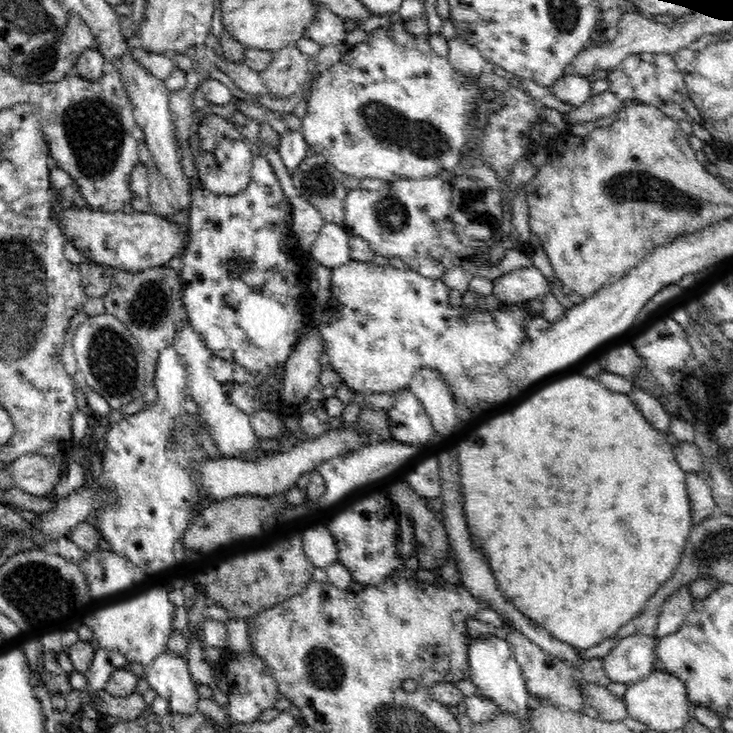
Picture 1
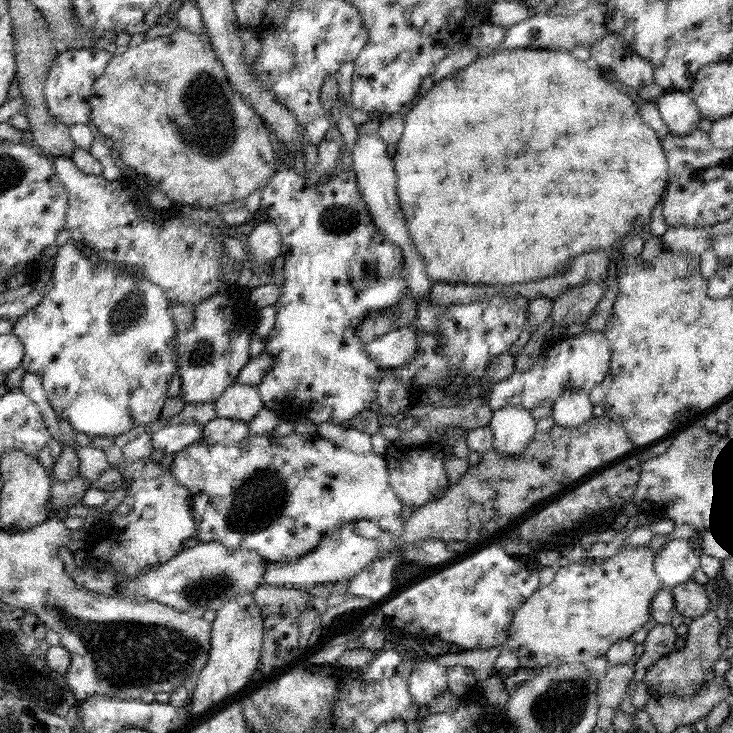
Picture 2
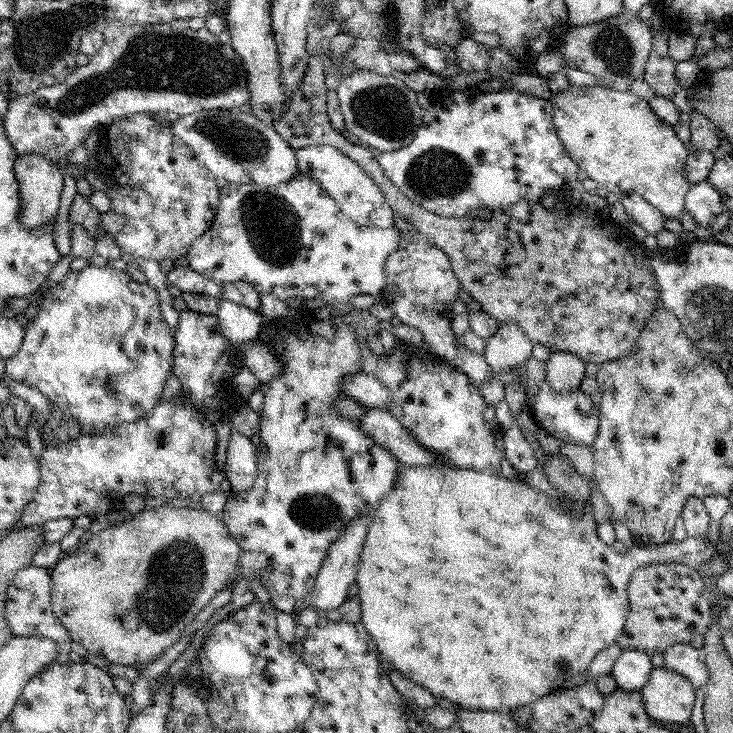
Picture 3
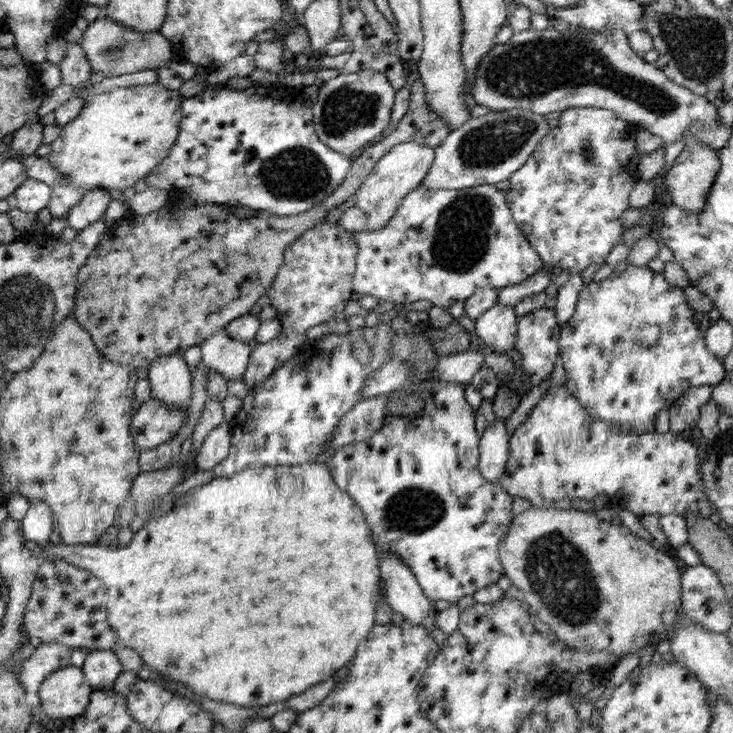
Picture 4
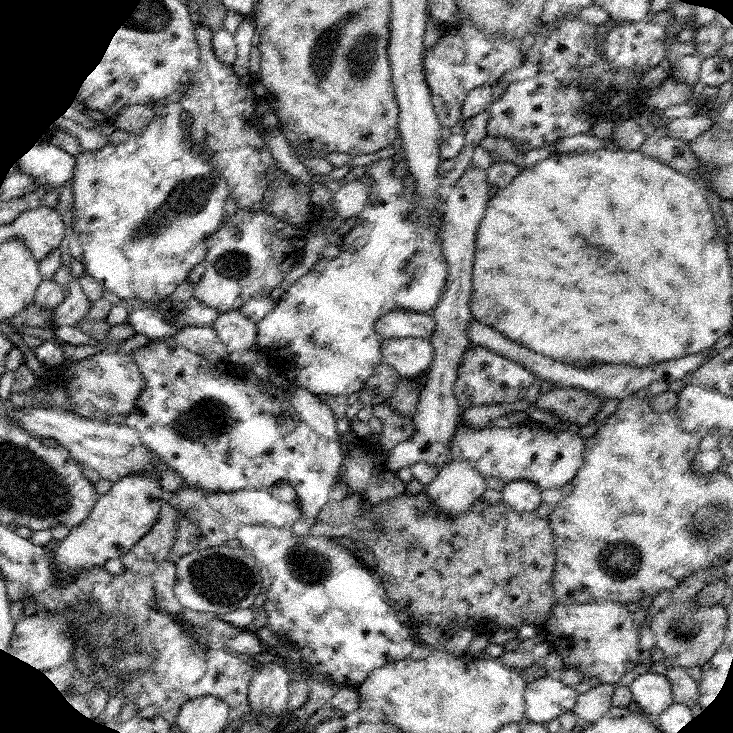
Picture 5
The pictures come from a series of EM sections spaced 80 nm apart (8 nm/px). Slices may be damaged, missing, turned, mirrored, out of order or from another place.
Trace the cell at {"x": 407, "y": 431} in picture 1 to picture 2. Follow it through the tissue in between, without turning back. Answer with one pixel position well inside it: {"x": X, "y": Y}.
{"x": 396, "y": 348}

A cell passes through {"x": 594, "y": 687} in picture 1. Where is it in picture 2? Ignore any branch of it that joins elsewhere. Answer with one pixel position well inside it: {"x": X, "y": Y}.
{"x": 727, "y": 133}

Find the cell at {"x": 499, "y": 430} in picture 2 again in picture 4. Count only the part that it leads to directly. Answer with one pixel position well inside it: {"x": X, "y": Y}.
{"x": 222, "y": 352}

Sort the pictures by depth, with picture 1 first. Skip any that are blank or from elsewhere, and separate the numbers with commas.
1, 5, 2, 3, 4

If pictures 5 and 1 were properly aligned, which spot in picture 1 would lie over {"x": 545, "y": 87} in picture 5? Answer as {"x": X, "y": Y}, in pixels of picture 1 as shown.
{"x": 689, "y": 358}

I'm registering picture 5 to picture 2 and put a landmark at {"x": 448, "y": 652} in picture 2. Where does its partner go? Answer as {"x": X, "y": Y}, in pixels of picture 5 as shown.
{"x": 297, "y": 668}

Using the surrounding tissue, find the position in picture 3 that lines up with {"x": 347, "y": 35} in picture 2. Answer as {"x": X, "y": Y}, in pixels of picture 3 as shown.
{"x": 296, "y": 693}

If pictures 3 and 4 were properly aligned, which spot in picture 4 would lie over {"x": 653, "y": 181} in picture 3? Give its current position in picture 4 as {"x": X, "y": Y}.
{"x": 79, "y": 181}

